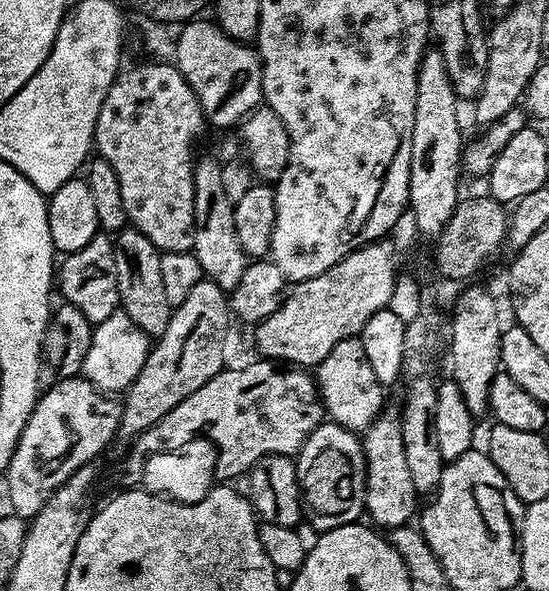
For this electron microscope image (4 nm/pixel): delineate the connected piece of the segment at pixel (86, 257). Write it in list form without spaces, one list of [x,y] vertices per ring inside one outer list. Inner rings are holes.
[[[99,232],[80,251],[72,251],[61,258],[62,266],[56,269],[56,289],[62,292],[61,300],[76,307],[84,319],[95,326],[104,323],[108,315],[119,312],[118,284],[116,283],[116,255],[111,234]]]

